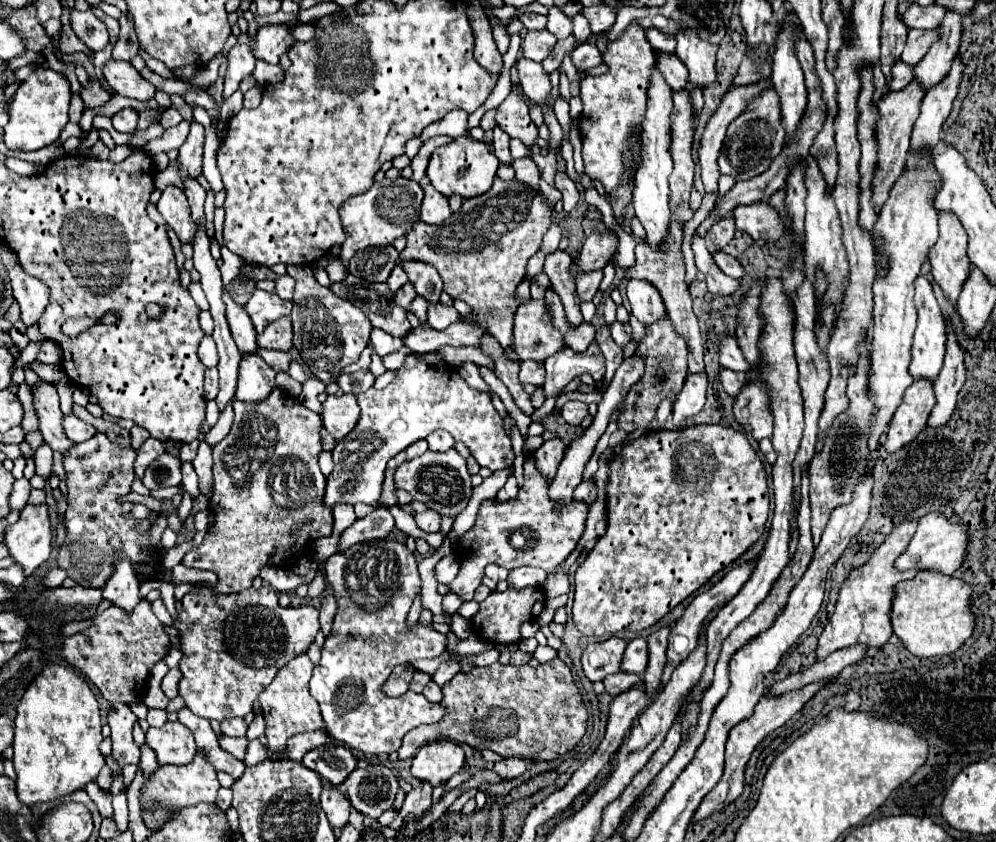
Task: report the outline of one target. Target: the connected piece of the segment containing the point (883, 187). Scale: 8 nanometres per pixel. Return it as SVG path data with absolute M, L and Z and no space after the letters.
M907 86L899 92L889 92L879 100L879 118L875 126L875 142L877 142L877 164L875 164L875 174L871 182L871 202L875 210L879 212L883 204L889 198L891 186L897 182L897 178L903 172L907 150L909 150L909 138L911 138L911 128L913 122L919 114L919 106L925 94L919 94L919 86Z

